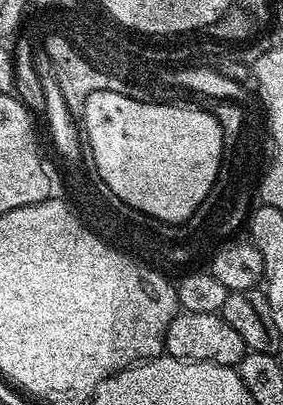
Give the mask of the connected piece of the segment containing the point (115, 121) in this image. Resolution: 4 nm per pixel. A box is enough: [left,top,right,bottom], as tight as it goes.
[81,92,222,224]

